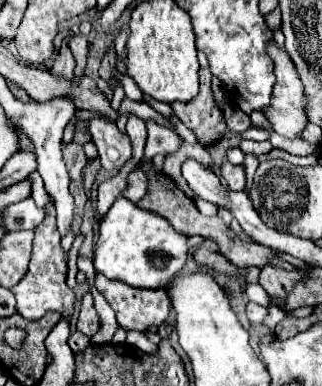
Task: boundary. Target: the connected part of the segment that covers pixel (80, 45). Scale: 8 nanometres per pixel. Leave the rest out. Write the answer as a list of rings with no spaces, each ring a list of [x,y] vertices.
[[[75,35],[71,37],[71,43],[69,43],[75,59],[77,59],[77,67],[75,67],[75,75],[77,79],[83,75],[83,69],[85,69],[85,55],[87,55],[87,39],[81,37],[81,35]]]

